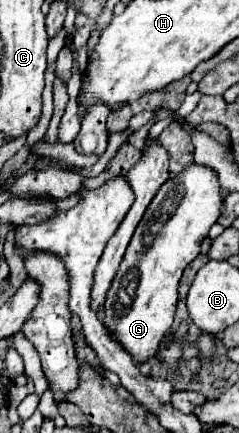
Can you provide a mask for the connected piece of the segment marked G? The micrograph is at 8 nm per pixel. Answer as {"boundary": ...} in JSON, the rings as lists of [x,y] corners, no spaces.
{"boundary":[[[193,163],[191,167],[187,167],[181,173],[181,177],[169,179],[159,189],[159,193],[147,207],[141,223],[137,225],[137,229],[131,237],[131,243],[125,251],[125,257],[119,265],[119,271],[115,273],[115,279],[107,293],[107,299],[103,303],[103,319],[101,319],[105,329],[109,331],[109,335],[113,335],[113,339],[119,341],[123,345],[123,349],[133,357],[135,365],[141,365],[141,363],[153,359],[159,351],[161,341],[169,335],[169,329],[171,329],[173,317],[175,317],[175,305],[179,299],[179,295],[177,295],[179,279],[181,279],[185,267],[199,255],[203,239],[207,237],[211,225],[219,219],[221,203],[223,203],[223,197],[221,197],[221,187],[219,187],[217,175],[211,169]]]}

